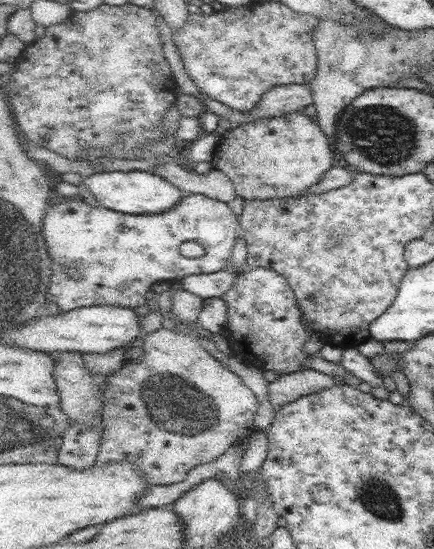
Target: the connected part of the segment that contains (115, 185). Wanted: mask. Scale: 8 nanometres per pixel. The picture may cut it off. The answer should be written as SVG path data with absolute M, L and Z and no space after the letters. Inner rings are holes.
M141 170L101 171L88 177L85 180L85 185L90 190L90 194L97 198L98 203L127 214L167 213L168 210L177 208L185 198L184 190L181 190L181 187L177 186L176 183L155 172Z

